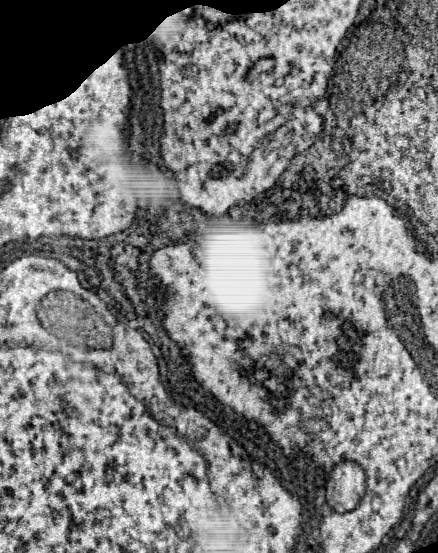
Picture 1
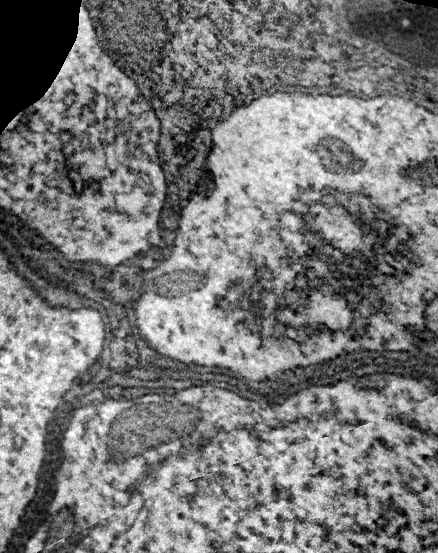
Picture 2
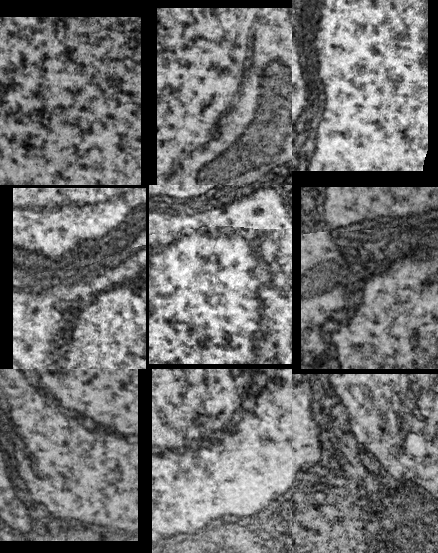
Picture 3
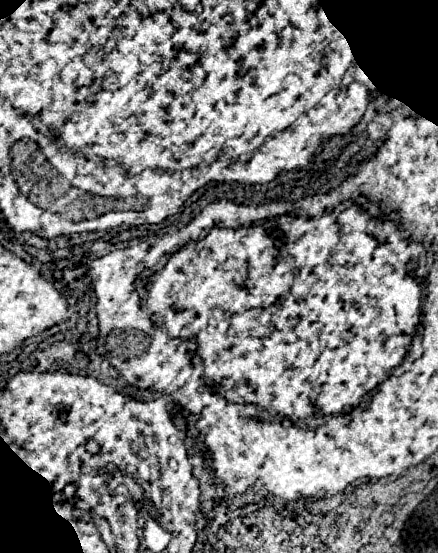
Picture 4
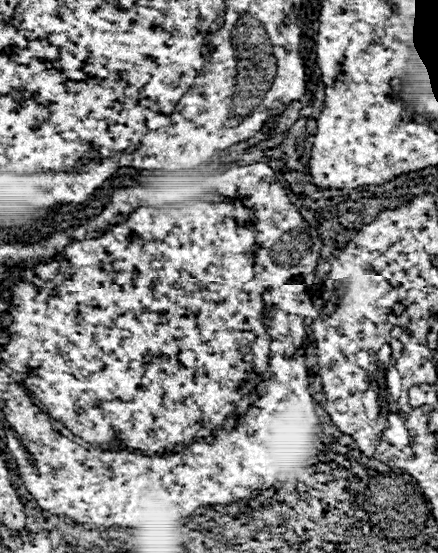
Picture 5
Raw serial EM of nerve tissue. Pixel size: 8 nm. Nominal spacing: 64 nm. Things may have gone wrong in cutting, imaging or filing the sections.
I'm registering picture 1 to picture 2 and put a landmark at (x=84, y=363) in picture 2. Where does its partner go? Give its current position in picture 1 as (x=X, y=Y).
(x=82, y=233)

